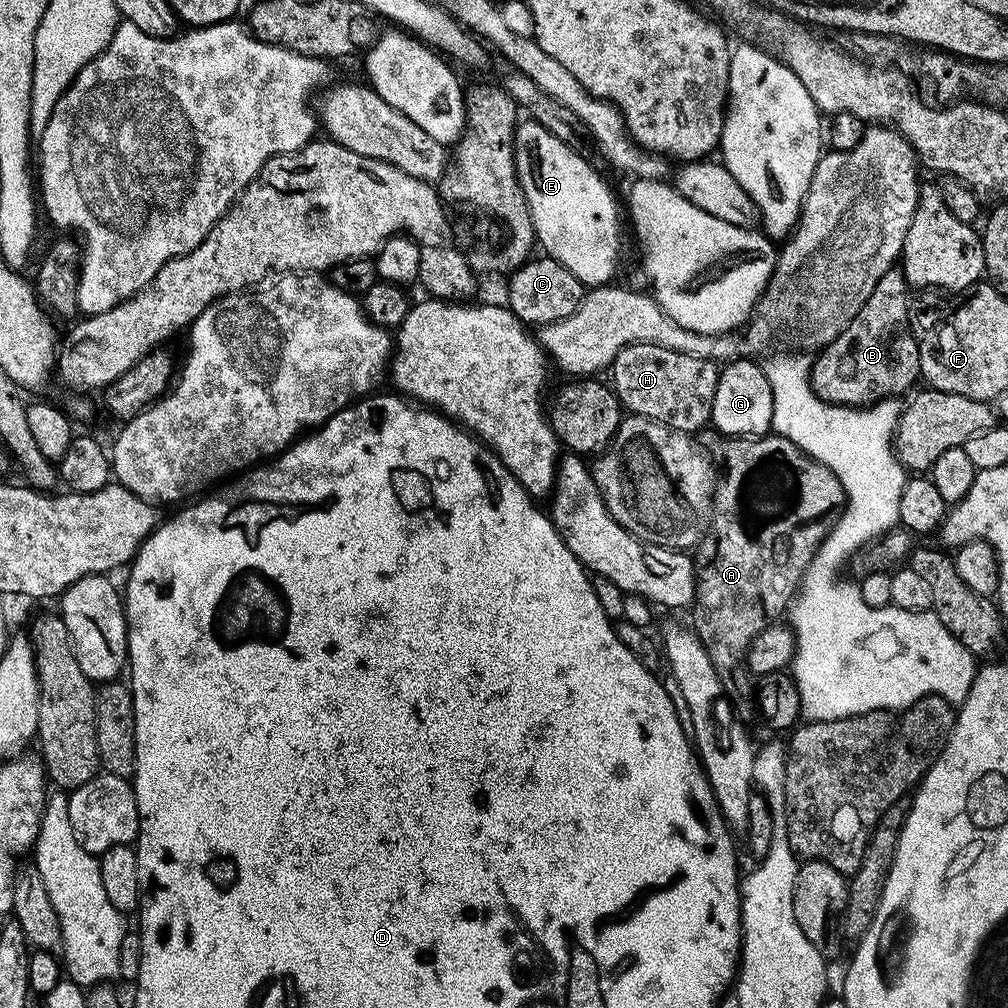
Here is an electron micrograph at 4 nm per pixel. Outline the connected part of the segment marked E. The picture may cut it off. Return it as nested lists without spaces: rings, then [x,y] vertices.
[[[531,118],[525,119],[523,122],[517,123],[515,134],[515,152],[516,152],[516,168],[517,176],[521,182],[521,188],[525,192],[526,202],[529,204],[530,218],[533,220],[533,230],[535,239],[538,241],[539,247],[544,247],[549,257],[558,261],[562,266],[566,266],[566,270],[570,270],[570,274],[574,274],[574,278],[578,278],[580,283],[589,289],[608,286],[613,283],[612,280],[616,276],[616,271],[620,268],[620,256],[616,251],[620,248],[620,212],[622,216],[622,208],[616,205],[616,196],[608,189],[608,184],[572,149],[573,145],[566,140],[554,138],[554,134],[550,134],[550,130],[546,130],[541,124],[535,124]]]

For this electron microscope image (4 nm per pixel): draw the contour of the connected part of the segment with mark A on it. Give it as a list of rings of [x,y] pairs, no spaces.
[[[715,430],[709,433],[702,444],[716,469],[717,481],[712,495],[712,522],[694,549],[696,599],[690,608],[690,624],[708,651],[710,662],[714,662],[725,693],[740,705],[754,696],[754,680],[746,667],[748,649],[762,630],[777,623],[783,617],[780,615],[789,611],[798,585],[820,544],[832,533],[846,501],[842,482],[838,482],[835,474],[785,436],[721,436]]]

